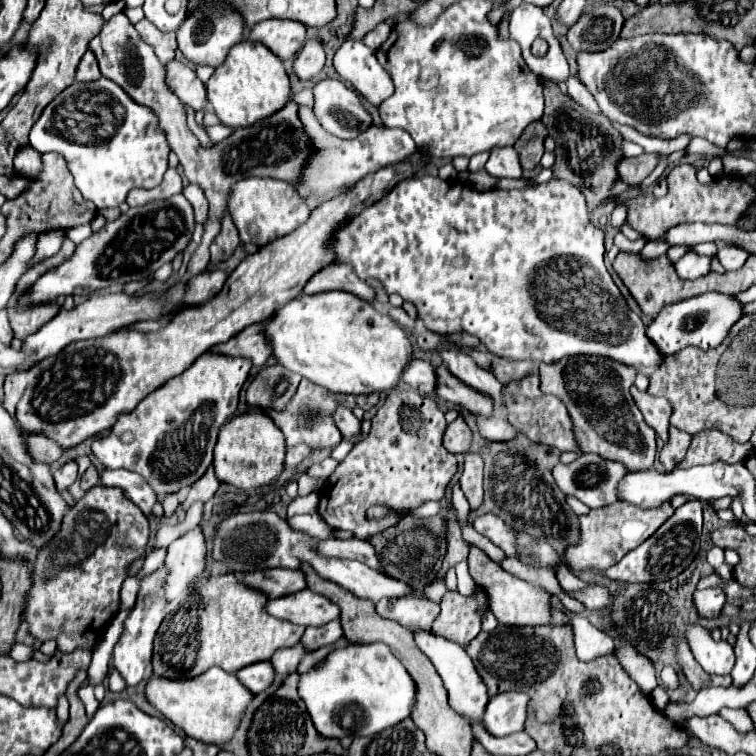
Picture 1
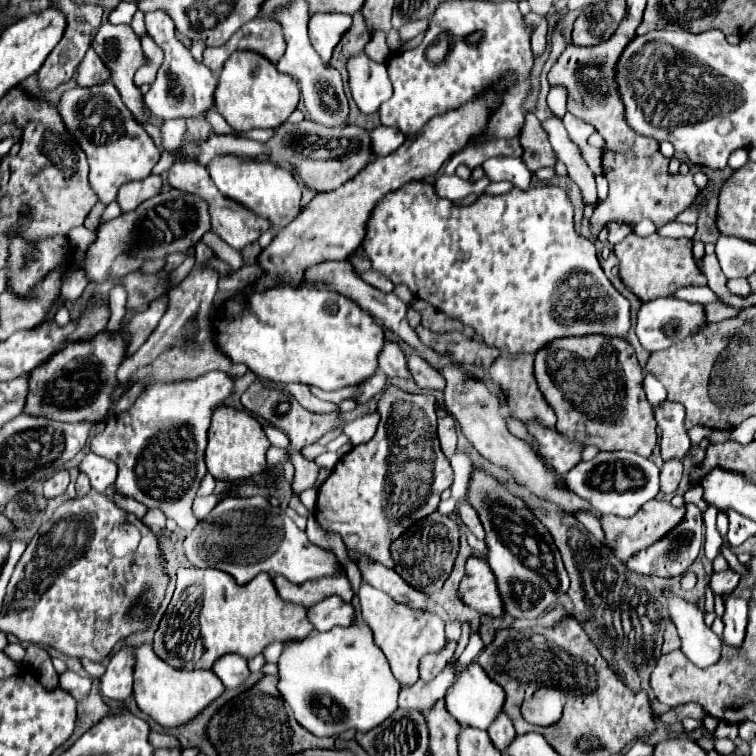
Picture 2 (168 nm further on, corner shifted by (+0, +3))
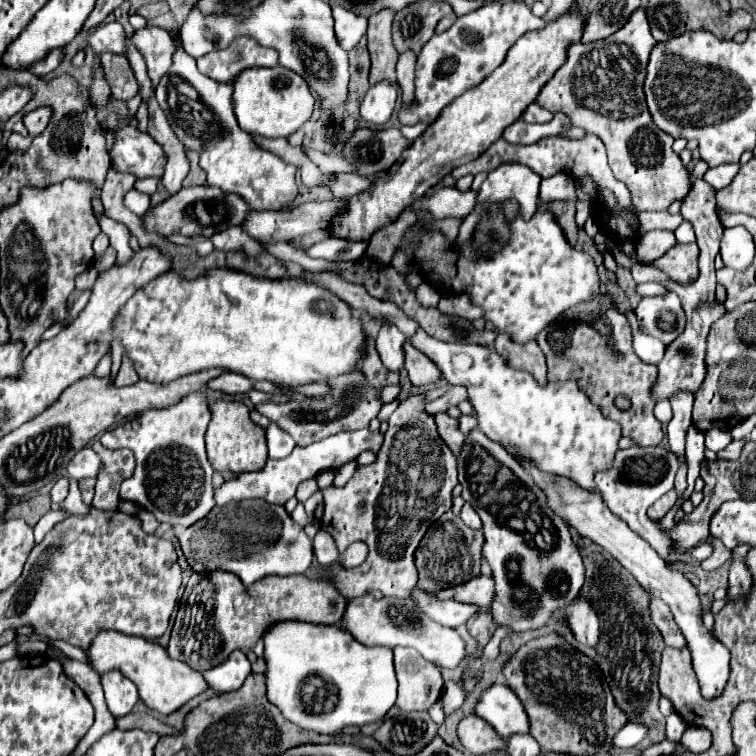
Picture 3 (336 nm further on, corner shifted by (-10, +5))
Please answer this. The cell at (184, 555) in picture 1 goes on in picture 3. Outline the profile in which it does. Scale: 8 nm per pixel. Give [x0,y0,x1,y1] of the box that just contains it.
[100,393,214,523]

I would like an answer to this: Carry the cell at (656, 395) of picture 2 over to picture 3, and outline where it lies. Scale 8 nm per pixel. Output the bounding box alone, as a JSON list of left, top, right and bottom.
[654,401,672,425]

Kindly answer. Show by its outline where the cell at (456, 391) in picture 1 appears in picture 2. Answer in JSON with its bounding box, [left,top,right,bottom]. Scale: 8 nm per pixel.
[408,355,446,391]

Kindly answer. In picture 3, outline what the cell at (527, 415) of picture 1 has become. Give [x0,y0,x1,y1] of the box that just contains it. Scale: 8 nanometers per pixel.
[494,333,546,381]

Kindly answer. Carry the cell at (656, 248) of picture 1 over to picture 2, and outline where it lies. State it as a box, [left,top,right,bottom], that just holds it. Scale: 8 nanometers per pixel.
[658,221,696,239]

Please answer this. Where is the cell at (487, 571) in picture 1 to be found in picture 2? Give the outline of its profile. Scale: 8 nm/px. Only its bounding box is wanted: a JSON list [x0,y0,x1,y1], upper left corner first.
[460,555,506,619]

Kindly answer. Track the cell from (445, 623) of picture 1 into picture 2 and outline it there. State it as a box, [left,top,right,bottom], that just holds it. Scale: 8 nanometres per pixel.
[420,641,458,681]

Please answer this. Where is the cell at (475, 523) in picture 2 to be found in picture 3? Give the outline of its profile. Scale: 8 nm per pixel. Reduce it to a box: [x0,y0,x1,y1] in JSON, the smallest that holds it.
[460,503,482,529]

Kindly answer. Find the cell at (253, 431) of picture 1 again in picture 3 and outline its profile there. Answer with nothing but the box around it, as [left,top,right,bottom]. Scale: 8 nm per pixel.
[206,401,268,473]

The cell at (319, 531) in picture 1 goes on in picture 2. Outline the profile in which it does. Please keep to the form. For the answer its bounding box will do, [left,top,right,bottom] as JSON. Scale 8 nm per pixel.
[278,515,400,737]

